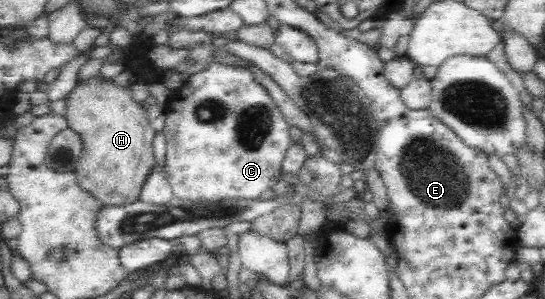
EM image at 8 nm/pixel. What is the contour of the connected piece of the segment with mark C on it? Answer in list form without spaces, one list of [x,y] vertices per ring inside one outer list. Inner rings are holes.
[[[210,62],[204,70],[191,74],[181,87],[171,92],[168,102],[164,106],[164,113],[165,121],[162,128],[162,136],[165,137],[166,141],[166,159],[163,168],[164,173],[166,174],[166,179],[172,188],[174,198],[180,198],[180,200],[188,200],[190,202],[196,201],[209,203],[240,198],[244,200],[258,200],[273,194],[277,184],[283,178],[284,158],[286,158],[288,148],[291,148],[292,142],[289,135],[291,126],[287,123],[285,116],[277,107],[277,104],[270,96],[270,93],[256,80],[256,77],[248,69]]]

